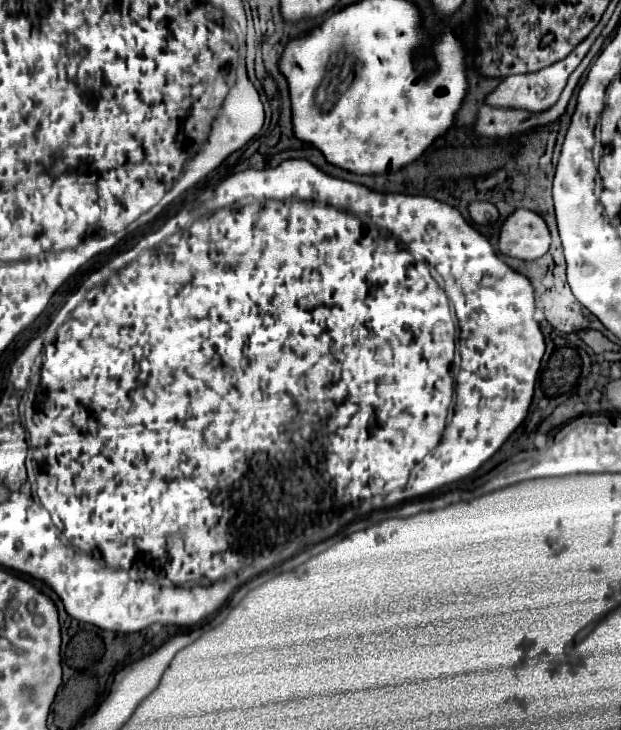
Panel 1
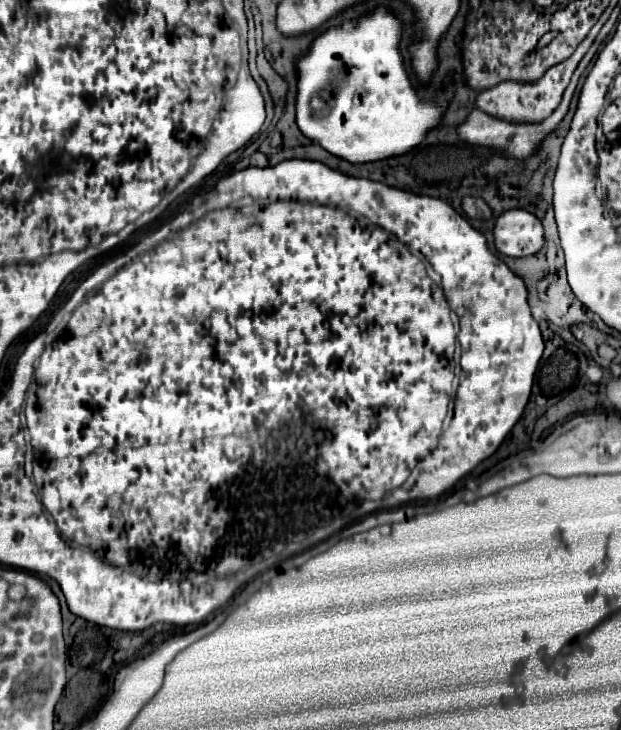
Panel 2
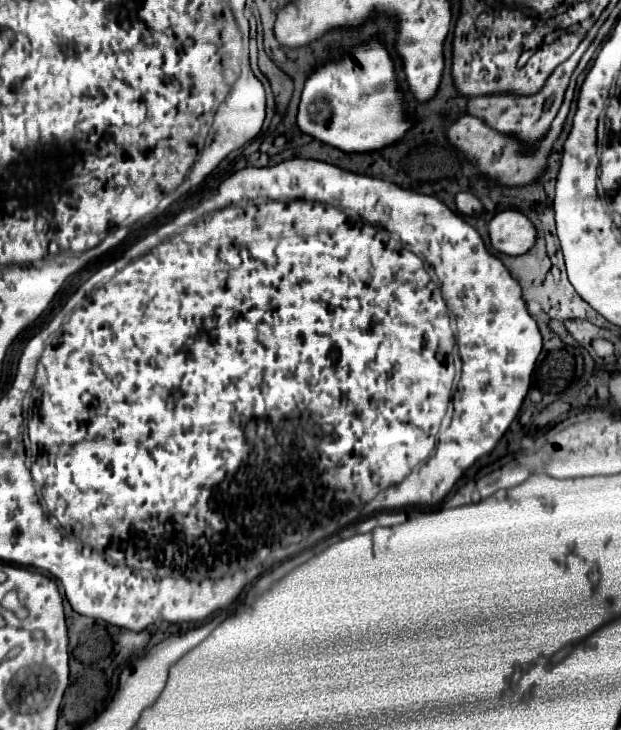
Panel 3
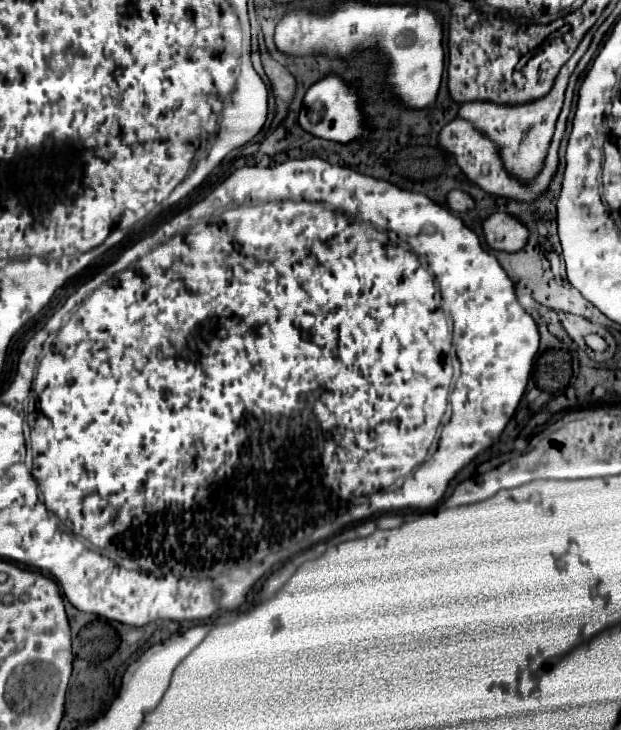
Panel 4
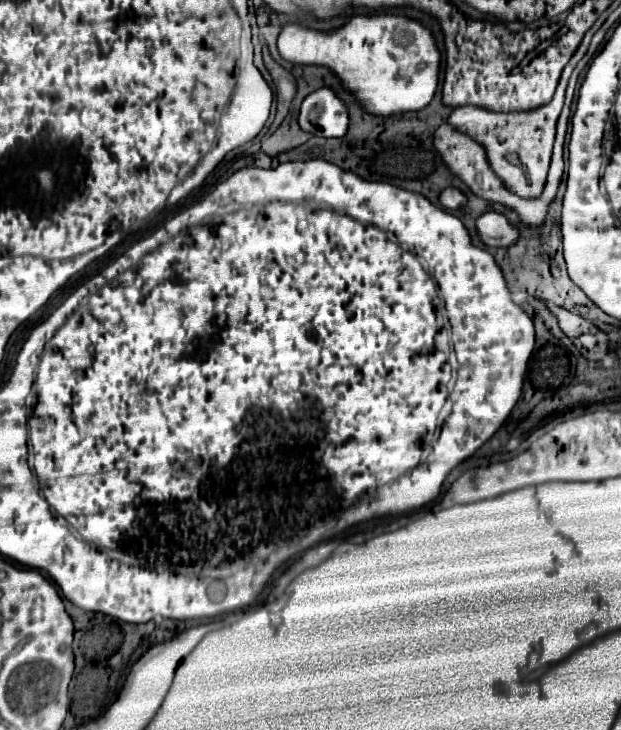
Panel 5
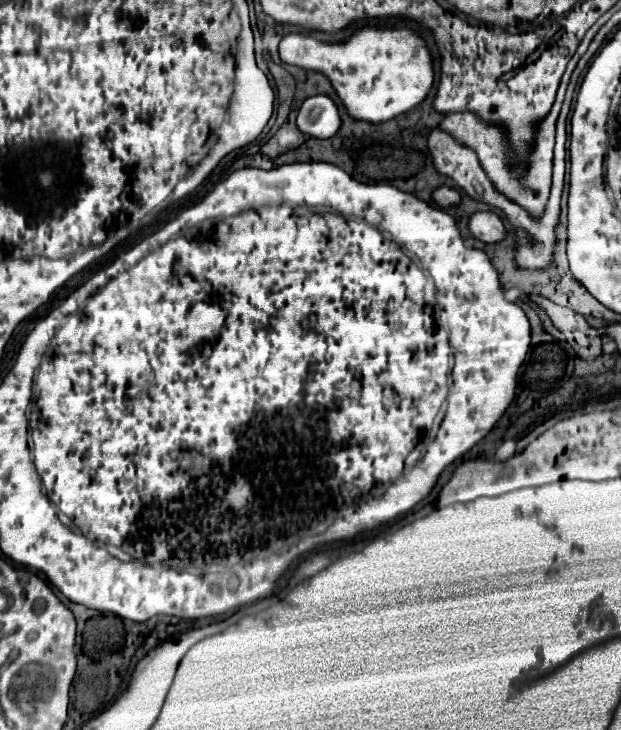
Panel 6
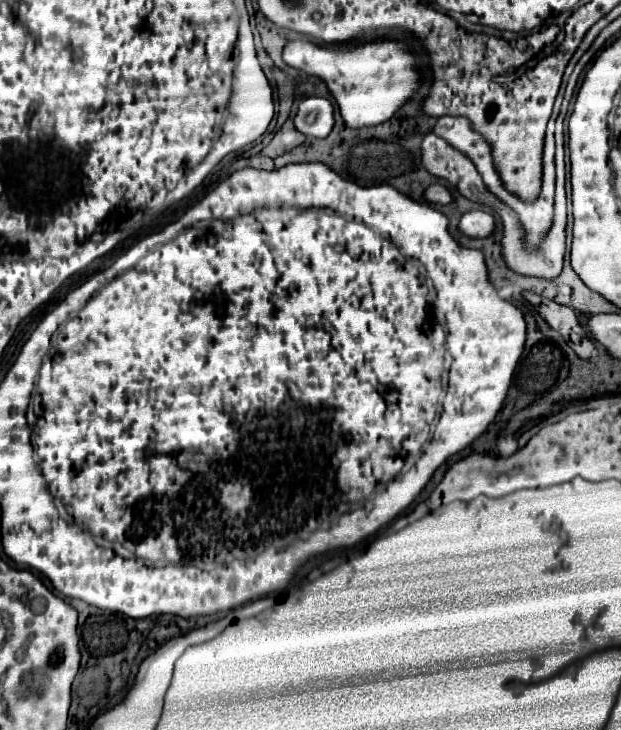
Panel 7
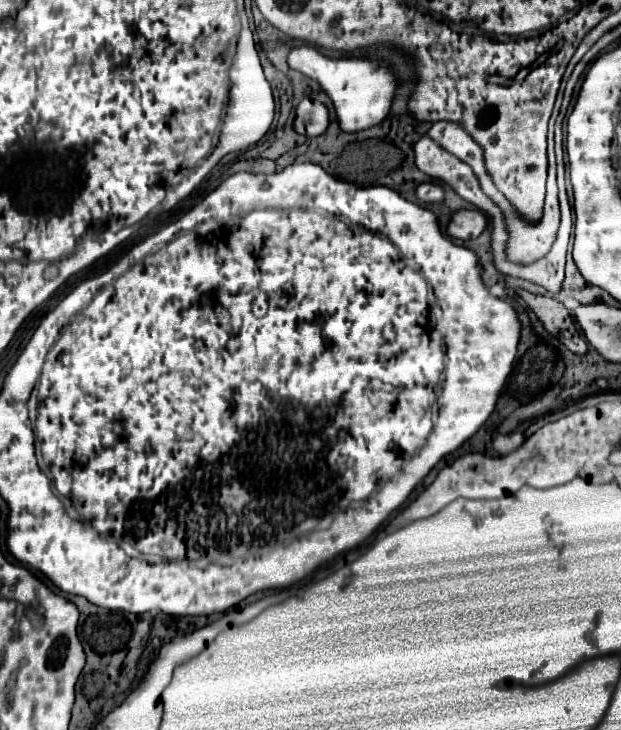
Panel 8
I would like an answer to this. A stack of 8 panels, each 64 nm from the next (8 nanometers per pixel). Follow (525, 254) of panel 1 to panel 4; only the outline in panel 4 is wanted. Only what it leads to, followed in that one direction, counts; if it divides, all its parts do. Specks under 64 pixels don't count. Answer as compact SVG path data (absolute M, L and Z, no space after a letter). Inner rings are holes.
M496 212L482 222L484 240L494 250L516 252L526 244L528 230L514 216L506 212Z

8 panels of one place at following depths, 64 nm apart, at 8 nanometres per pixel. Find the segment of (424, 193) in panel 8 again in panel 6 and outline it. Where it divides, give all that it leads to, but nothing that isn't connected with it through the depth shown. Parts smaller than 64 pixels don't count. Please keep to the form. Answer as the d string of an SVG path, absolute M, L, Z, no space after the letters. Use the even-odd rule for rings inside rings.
M440 186L432 192L432 200L442 206L442 208L448 208L448 206L456 206L460 202L460 194L454 190L454 188L448 188L448 186Z

